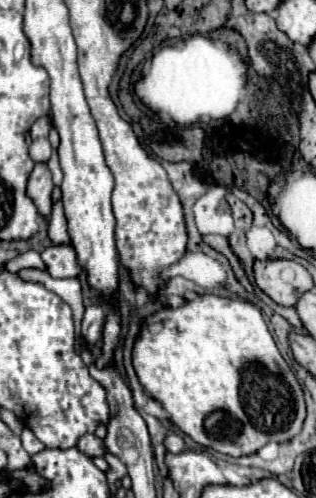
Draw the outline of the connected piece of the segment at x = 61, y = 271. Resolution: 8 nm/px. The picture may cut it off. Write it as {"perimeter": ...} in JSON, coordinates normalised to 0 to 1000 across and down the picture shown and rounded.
{"perimeter":[[[225,490],[161,494],[130,506],[130,518],[142,522],[149,546],[168,558],[225,558],[225,554],[250,554],[263,546],[263,534],[250,530],[237,498]]]}

